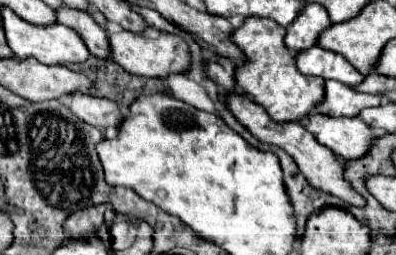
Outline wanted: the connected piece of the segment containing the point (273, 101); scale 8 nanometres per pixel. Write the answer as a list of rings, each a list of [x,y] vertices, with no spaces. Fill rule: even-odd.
[[[257,17],[245,19],[241,27],[233,29],[231,33],[233,43],[245,55],[245,61],[237,65],[237,89],[247,93],[255,103],[265,107],[269,117],[281,123],[301,121],[323,97],[323,77],[307,77],[299,73],[295,67],[295,57],[287,51],[283,37],[283,27],[279,27],[271,19]]]

